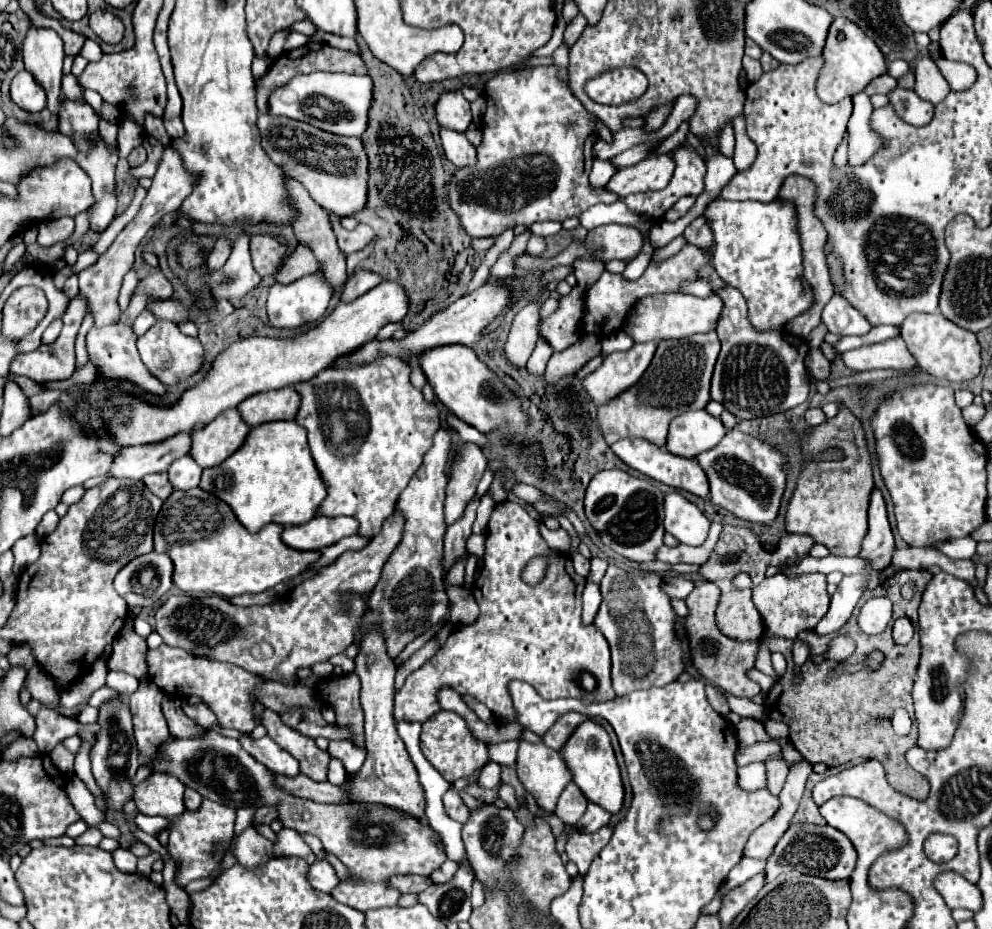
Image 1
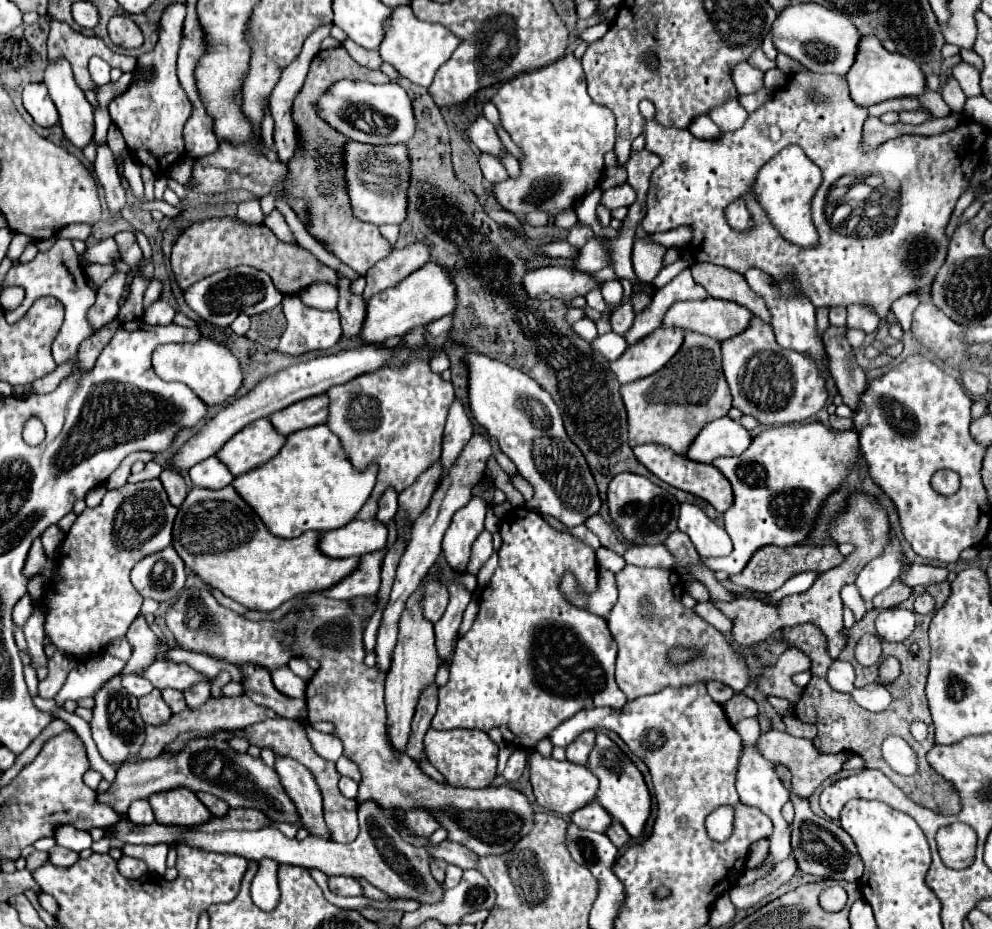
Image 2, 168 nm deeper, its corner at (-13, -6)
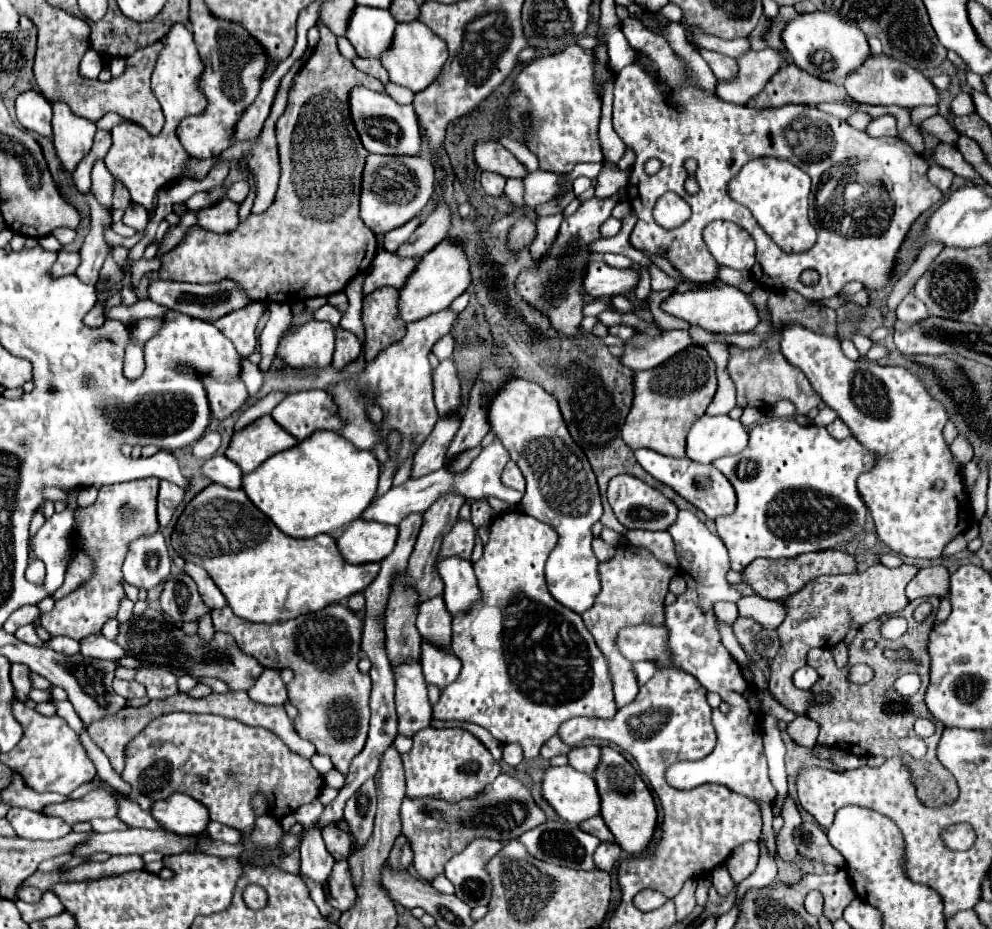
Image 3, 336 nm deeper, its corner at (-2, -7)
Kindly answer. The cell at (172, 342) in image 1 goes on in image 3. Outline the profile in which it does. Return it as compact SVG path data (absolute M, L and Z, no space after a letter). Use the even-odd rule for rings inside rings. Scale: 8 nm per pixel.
M200 373L198 375L204 389L206 389L206 397L212 409L212 415L216 419L224 419L230 413L234 413L246 399L248 399L248 391L246 385L240 379L232 379L232 381L220 381L208 373Z

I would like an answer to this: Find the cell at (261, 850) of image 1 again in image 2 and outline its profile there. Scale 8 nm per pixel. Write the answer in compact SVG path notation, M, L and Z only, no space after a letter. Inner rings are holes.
M261 860L261 866L252 880L251 898L261 910L273 910L279 904L277 866L279 864L275 860Z

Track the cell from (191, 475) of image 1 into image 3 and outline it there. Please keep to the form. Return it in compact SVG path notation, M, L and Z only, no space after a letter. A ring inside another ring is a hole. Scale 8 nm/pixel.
M214 455L210 459L204 461L202 465L202 473L204 477L208 477L212 483L224 485L228 489L238 489L240 487L240 469L236 467L236 463L228 461L224 455Z

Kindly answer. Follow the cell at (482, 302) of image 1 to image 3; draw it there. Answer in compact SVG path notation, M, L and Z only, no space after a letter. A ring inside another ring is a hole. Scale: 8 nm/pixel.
M590 259L584 269L582 289L592 297L612 297L626 295L628 289L638 285L638 269L614 269L602 259Z

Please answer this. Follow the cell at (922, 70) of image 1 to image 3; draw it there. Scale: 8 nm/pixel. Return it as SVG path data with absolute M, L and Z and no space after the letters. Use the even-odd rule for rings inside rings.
M962 89L962 91L954 97L950 109L952 109L954 115L968 115L968 113L974 113L974 105L972 105L972 99L968 97L968 91L966 91L966 89Z

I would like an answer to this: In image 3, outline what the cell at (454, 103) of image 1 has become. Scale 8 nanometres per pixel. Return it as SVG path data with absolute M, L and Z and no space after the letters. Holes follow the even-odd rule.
M478 141L474 145L474 159L482 171L494 171L502 177L524 177L524 165L498 141Z

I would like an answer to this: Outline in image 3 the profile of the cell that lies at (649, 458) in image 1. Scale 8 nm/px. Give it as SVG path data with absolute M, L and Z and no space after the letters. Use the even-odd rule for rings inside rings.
M636 449L634 451L636 461L642 465L642 469L646 469L654 479L662 481L664 485L672 487L678 495L682 495L686 501L690 501L694 507L698 507L702 513L706 513L706 517L716 519L720 515L728 515L734 511L734 489L728 483L728 479L714 467L714 465L702 465L702 463L694 463L688 457L684 459L674 459L674 457L666 457L660 455L652 449Z

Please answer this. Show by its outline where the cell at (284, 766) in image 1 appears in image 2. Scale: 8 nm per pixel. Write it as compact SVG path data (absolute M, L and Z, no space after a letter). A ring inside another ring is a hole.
M277 758L275 766L287 796L295 800L295 808L299 808L299 816L303 816L303 824L307 824L307 828L311 828L311 832L315 832L317 838L331 840L329 836L323 836L327 826L323 822L321 792L311 772L307 772L307 768L289 758Z

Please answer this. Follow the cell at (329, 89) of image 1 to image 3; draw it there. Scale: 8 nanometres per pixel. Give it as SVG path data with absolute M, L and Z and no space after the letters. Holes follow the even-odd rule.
M354 87L348 95L350 121L360 135L368 153L380 155L418 155L420 153L420 127L412 105L400 105L386 93L376 93L366 87Z

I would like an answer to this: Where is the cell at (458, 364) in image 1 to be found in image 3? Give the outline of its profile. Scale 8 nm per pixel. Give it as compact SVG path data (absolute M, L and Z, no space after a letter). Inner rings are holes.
M514 377L504 381L488 405L488 423L510 459L520 465L526 479L526 493L516 507L526 515L552 525L560 537L556 549L546 561L548 591L558 603L582 615L594 605L600 593L598 559L590 547L590 527L602 517L602 503L588 459L572 441L556 399L540 385L526 379Z

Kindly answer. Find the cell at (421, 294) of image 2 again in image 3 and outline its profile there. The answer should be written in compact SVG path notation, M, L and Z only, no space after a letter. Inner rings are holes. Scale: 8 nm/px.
M442 241L418 261L416 269L408 275L406 283L398 289L398 319L410 323L410 321L424 319L432 313L438 313L446 309L458 295L462 295L468 289L468 285L470 285L468 259L464 257L464 251L460 249L460 245Z

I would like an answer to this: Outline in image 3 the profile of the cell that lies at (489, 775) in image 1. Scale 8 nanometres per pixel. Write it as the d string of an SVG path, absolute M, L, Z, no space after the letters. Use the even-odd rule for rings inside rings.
M504 745L502 759L504 759L510 767L516 767L516 765L522 761L522 749L520 749L520 745Z

